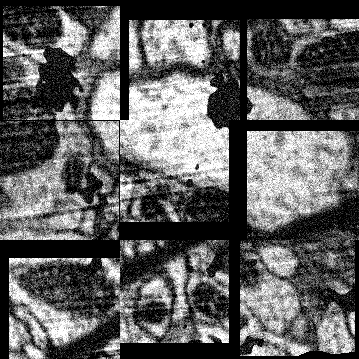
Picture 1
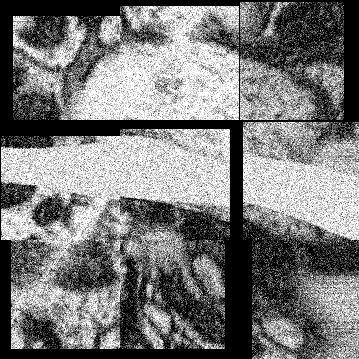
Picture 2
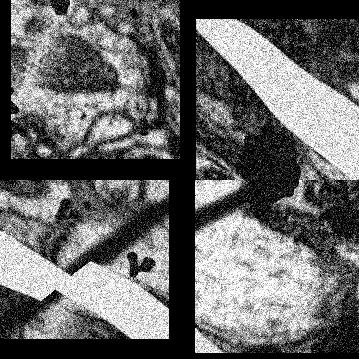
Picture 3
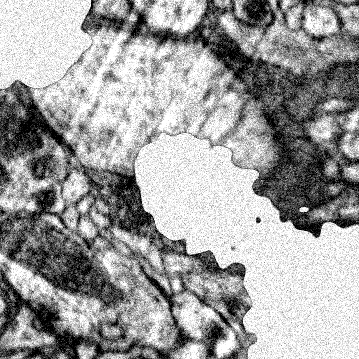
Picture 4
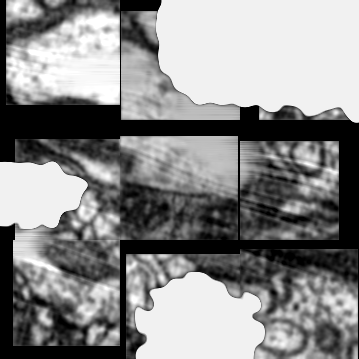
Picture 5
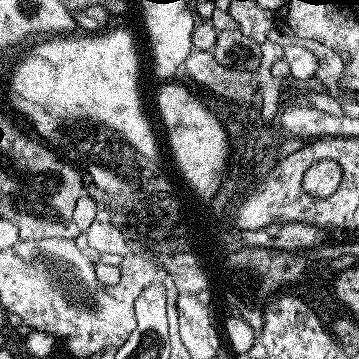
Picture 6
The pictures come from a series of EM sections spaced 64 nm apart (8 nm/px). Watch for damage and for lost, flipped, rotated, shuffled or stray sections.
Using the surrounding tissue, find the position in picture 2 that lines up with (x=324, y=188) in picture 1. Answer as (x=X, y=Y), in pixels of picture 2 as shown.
(x=312, y=143)

